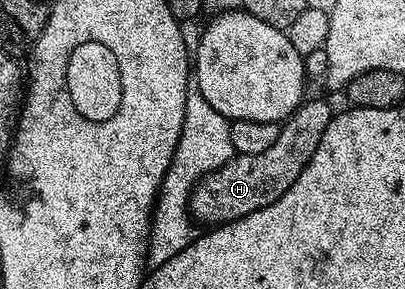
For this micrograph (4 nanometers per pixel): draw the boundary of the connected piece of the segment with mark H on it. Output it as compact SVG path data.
M307 98L281 124L282 132L280 137L276 137L272 149L264 149L264 153L255 155L235 154L223 167L216 168L196 184L190 195L191 216L199 224L221 225L272 205L294 184L296 177L300 177L308 161L312 161L312 153L316 153L316 145L320 145L320 137L324 129L328 129L331 118L332 110L324 100Z

